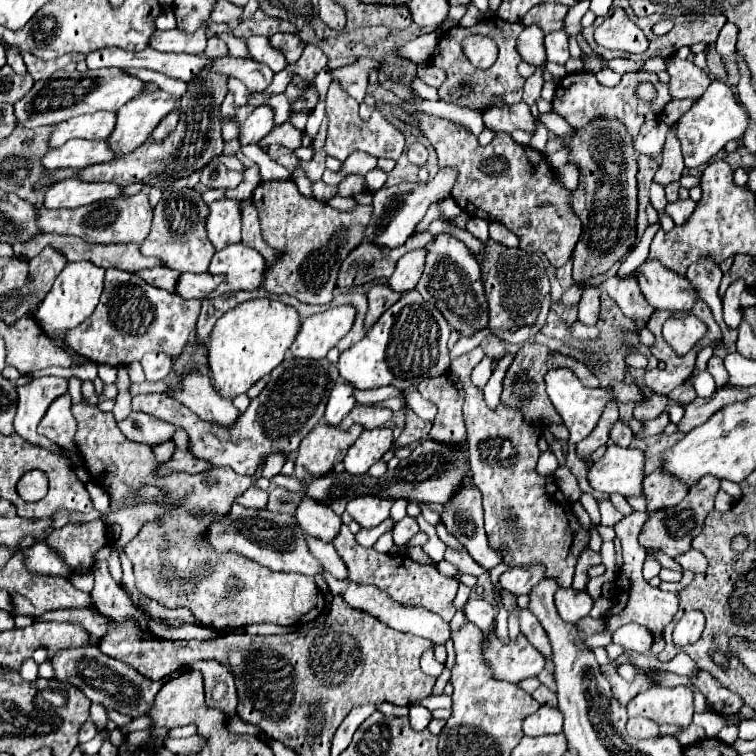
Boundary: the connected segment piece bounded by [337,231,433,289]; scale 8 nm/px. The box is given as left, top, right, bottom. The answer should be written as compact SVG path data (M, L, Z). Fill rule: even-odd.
M429 231L413 233L405 241L405 245L401 245L397 249L389 249L389 247L381 247L381 245L377 247L371 241L363 241L343 261L339 279L337 279L337 287L343 289L343 287L353 287L353 285L363 285L363 283L369 283L379 277L391 277L399 257L403 257L413 247L427 247L427 243L431 243L431 239L433 239L433 235Z

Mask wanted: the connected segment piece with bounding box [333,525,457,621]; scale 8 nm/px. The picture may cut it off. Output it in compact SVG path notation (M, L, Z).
M347 525L341 527L337 537L333 539L333 545L341 559L345 561L349 569L349 581L351 583L361 583L361 585L375 585L381 591L389 593L391 599L401 603L403 607L425 607L443 619L451 621L455 615L455 593L457 593L457 581L453 577L443 577L435 567L429 565L419 565L411 561L407 555L391 555L391 553L377 553L373 547L361 547L355 541L355 535L349 531Z

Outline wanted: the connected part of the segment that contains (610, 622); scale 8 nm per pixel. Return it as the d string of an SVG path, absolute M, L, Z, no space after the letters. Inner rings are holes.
M633 511L631 515L623 517L619 523L613 525L617 537L621 539L621 545L623 545L623 565L621 565L621 571L619 571L619 579L617 583L627 583L627 597L625 597L625 605L619 613L615 611L607 611L603 617L599 619L593 619L593 617L583 617L577 621L577 627L579 631L583 631L585 635L595 635L595 633L613 633L617 631L619 627L627 625L627 623L639 623L639 625L645 625L649 627L653 633L663 633L663 629L671 623L671 619L675 617L677 609L679 609L679 591L661 591L659 587L651 587L643 575L641 575L641 565L643 565L643 555L645 555L645 549L639 545L637 541L637 535L643 527L643 523L647 521L647 515L645 513L637 513Z

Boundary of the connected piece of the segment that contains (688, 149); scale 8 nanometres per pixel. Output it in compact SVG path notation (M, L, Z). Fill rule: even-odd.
M713 81L709 89L703 93L703 97L699 97L693 103L693 107L679 119L679 125L677 125L677 135L681 141L685 167L693 169L693 167L705 165L715 153L723 149L727 141L739 139L741 135L745 135L749 125L751 125L749 111L745 109L743 103L737 101L731 87L721 81Z

